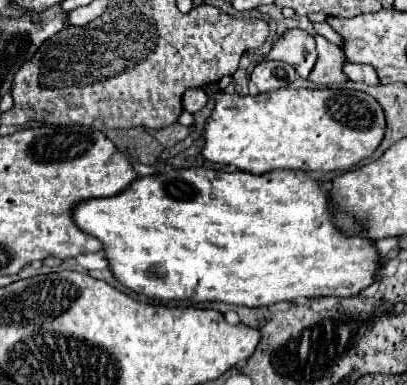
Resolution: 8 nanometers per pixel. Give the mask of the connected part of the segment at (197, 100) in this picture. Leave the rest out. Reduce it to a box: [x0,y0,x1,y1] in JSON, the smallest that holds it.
[183,89,207,113]

